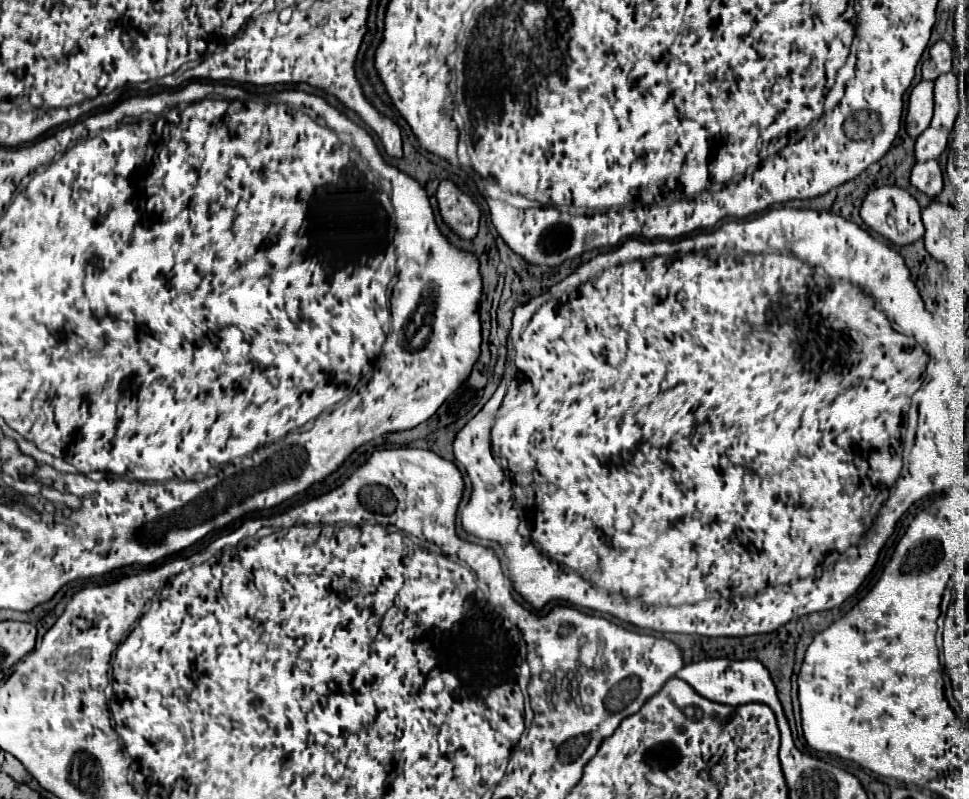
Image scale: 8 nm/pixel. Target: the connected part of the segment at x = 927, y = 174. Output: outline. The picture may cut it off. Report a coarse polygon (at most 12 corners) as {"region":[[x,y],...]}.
{"region":[[917,162],[911,184],[929,198],[943,190],[939,162]]}

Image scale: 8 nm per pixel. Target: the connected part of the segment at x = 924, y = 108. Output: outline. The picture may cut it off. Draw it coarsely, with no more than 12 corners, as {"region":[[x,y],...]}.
{"region":[[931,86],[909,94],[905,130],[915,140],[931,122]]}

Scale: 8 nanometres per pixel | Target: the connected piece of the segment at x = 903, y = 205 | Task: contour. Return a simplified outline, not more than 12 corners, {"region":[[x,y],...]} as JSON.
{"region":[[897,186],[869,192],[861,218],[897,246],[923,238],[921,208]]}

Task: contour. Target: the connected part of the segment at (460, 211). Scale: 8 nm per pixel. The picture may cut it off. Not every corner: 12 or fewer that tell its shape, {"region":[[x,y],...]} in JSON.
{"region":[[451,180],[437,188],[443,222],[463,240],[479,230],[481,210]]}

